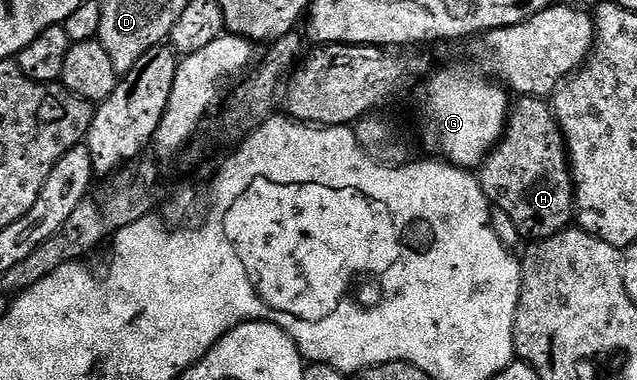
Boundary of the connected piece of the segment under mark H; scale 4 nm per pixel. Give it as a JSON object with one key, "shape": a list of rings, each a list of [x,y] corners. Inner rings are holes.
{"shape":[[[523,96],[512,101],[509,118],[505,122],[505,134],[480,165],[479,179],[490,205],[503,210],[503,214],[508,214],[526,241],[536,242],[551,238],[556,232],[564,232],[574,219],[575,193],[565,151],[565,137],[561,135],[557,119],[553,117],[552,107],[544,99]]]}

